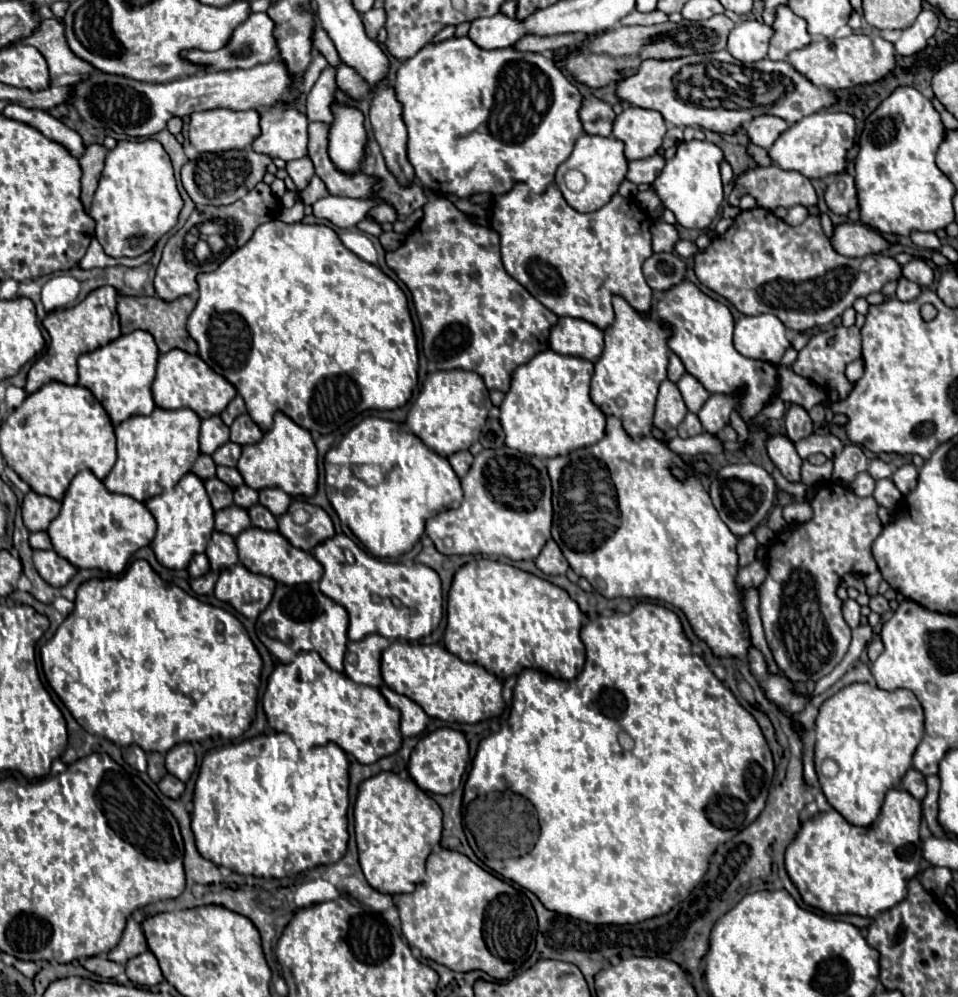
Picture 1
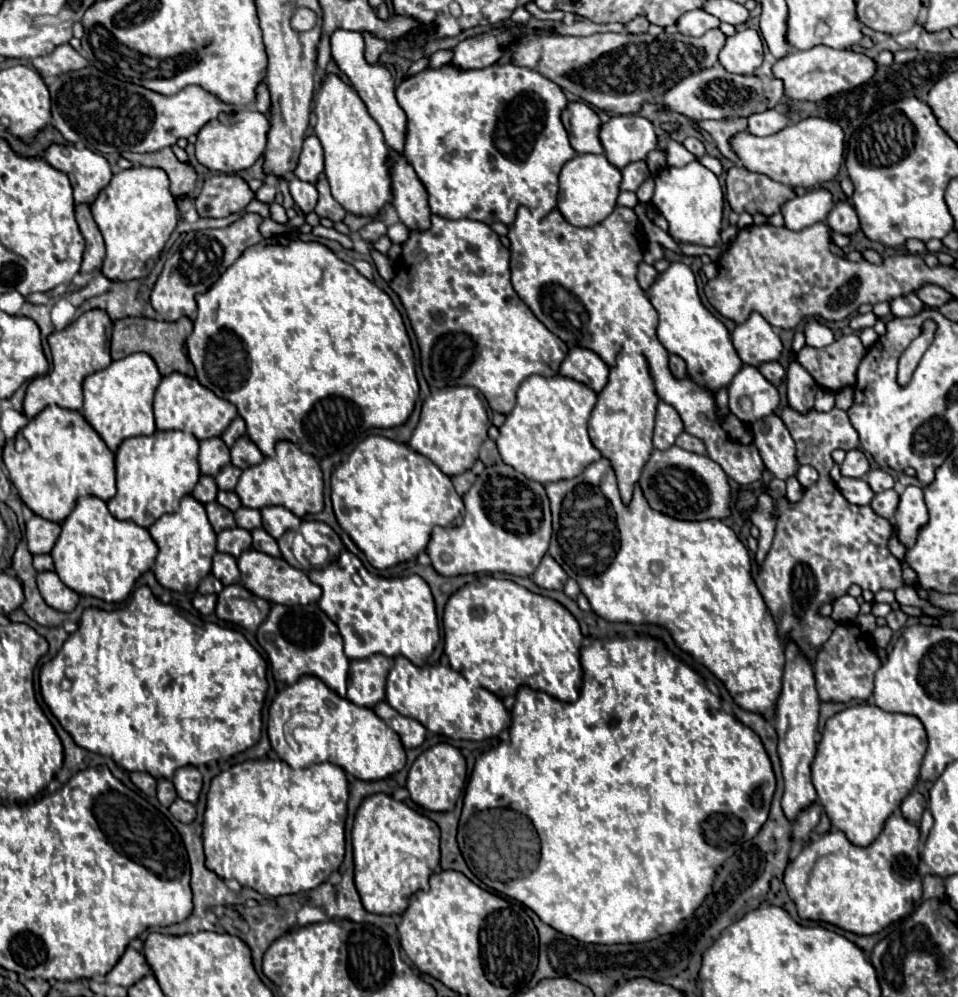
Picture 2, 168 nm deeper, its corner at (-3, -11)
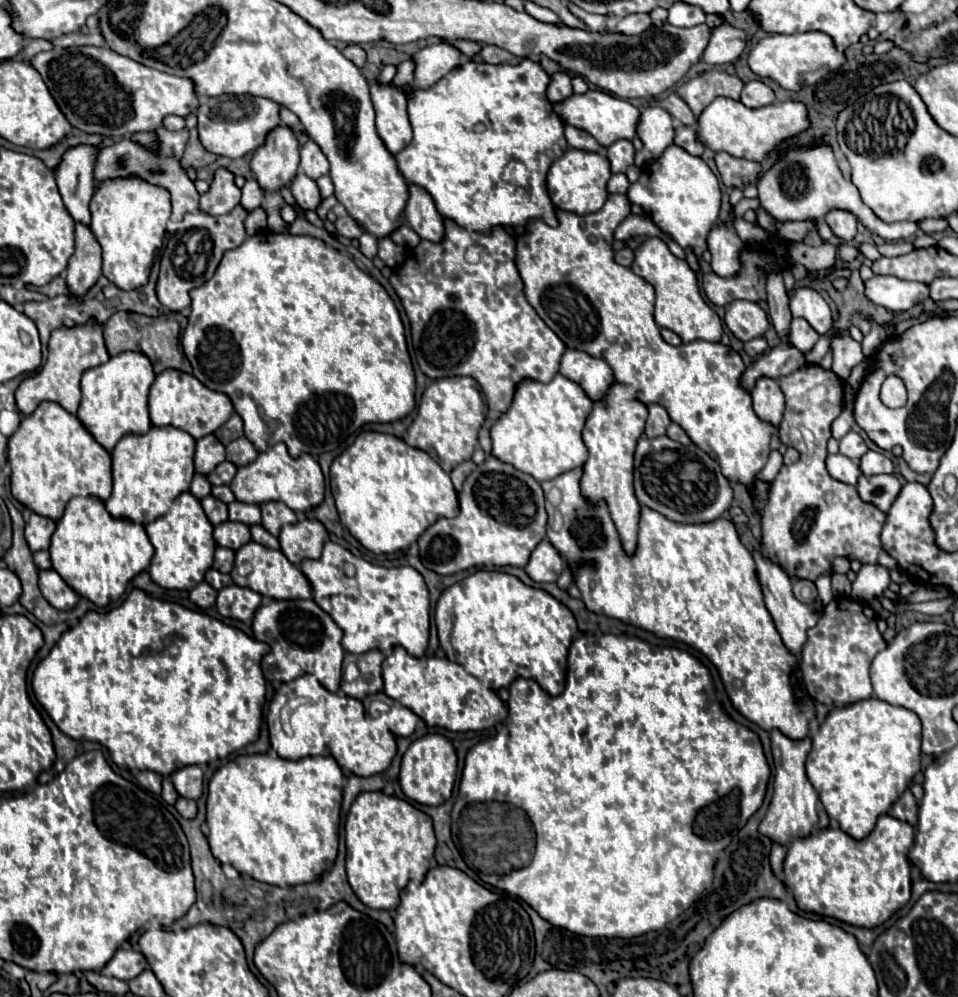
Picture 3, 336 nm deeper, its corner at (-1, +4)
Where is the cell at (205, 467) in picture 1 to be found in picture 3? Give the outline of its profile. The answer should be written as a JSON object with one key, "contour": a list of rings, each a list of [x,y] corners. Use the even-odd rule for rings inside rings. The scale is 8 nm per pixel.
{"contour":[[[195,473],[195,477],[193,477],[193,481],[191,481],[191,489],[189,489],[197,499],[203,499],[203,497],[207,497],[209,493],[211,493],[211,483],[209,483],[209,479],[205,477],[205,475],[201,475],[201,473]]]}

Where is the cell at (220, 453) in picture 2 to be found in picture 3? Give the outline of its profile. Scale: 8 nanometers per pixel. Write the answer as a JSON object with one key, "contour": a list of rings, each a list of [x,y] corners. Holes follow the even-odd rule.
{"contour":[[[205,435],[197,439],[197,451],[195,451],[195,471],[207,475],[219,461],[225,459],[225,447],[215,435]]]}

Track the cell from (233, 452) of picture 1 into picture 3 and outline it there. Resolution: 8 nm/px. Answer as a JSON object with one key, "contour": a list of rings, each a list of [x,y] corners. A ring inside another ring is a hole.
{"contour":[[[223,461],[207,475],[207,479],[211,481],[211,485],[229,485],[231,479],[235,477],[235,471],[237,467],[231,461]]]}

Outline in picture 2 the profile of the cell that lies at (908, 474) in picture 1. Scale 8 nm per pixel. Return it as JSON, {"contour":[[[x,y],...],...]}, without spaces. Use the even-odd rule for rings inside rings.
{"contour":[[[907,486],[901,494],[897,512],[895,512],[895,528],[899,542],[905,548],[911,548],[921,532],[921,528],[927,524],[929,514],[927,506],[923,502],[923,490],[917,486]]]}

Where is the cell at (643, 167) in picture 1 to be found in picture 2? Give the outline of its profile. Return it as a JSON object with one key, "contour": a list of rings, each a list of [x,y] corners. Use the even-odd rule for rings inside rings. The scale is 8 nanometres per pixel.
{"contour":[[[633,162],[633,164],[627,164],[623,170],[621,170],[621,190],[631,190],[635,192],[641,182],[649,176],[649,168],[645,162]]]}

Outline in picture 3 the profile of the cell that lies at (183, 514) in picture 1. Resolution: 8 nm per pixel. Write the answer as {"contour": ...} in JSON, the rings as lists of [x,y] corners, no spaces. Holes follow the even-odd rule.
{"contour":[[[189,491],[181,493],[169,513],[157,517],[145,531],[155,547],[155,555],[149,565],[151,579],[165,589],[193,589],[203,581],[203,573],[213,565],[213,551],[217,547],[213,539],[213,525],[209,523],[199,499]]]}

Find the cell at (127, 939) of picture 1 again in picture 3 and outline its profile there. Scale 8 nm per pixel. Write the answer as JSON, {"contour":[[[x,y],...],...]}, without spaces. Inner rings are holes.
{"contour":[[[117,949],[117,953],[101,969],[101,973],[129,981],[129,979],[137,977],[145,967],[147,967],[147,959],[143,957],[143,953],[139,953],[135,949]]]}

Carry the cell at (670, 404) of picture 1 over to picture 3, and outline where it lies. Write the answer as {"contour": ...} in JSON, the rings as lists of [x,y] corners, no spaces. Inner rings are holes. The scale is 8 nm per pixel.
{"contour":[[[651,403],[649,405],[649,417],[647,417],[647,425],[645,425],[645,435],[647,437],[659,437],[659,435],[665,435],[667,427],[671,425],[671,417],[667,413],[665,407],[657,405],[657,403]]]}

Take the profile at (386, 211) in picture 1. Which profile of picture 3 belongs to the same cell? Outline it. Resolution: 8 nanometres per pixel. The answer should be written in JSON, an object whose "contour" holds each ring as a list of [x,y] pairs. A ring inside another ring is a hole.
{"contour":[[[351,215],[339,217],[339,219],[335,221],[335,227],[337,227],[337,231],[339,231],[343,237],[347,237],[347,239],[357,239],[357,237],[361,237],[361,233],[365,233],[365,229],[363,229]]]}

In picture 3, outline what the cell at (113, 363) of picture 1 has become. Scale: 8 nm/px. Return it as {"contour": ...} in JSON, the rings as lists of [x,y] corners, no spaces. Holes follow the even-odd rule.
{"contour":[[[123,351],[111,357],[107,363],[87,369],[81,377],[81,405],[77,411],[79,421],[89,429],[89,433],[111,451],[115,443],[127,433],[147,433],[151,427],[147,395],[155,379],[151,361],[141,351]]]}

